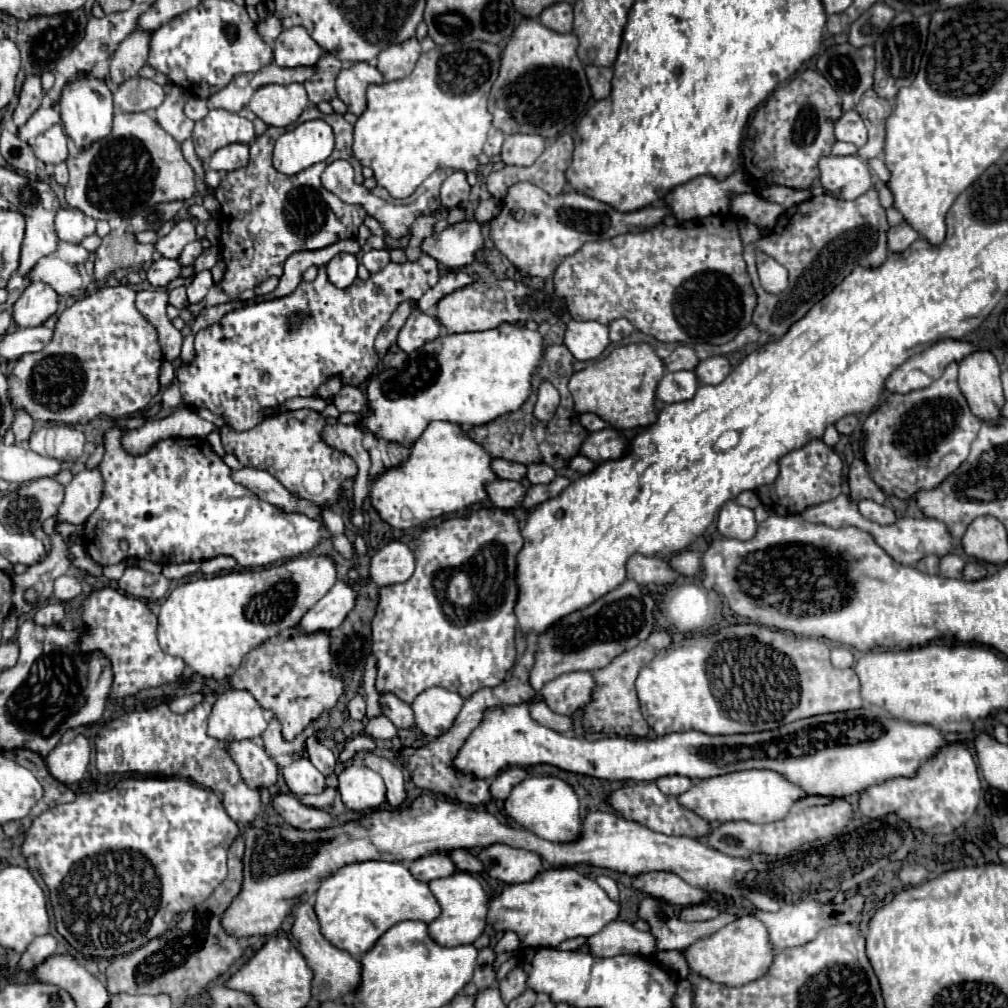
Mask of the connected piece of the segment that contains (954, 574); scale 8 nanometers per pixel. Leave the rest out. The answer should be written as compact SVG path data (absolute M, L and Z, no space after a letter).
M947 554L941 558L941 576L945 578L963 578L965 562L957 554Z

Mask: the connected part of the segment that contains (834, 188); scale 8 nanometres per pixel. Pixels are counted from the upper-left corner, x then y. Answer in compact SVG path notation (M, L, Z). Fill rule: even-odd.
M825 156L819 160L821 186L841 200L855 200L871 188L869 166L859 156Z

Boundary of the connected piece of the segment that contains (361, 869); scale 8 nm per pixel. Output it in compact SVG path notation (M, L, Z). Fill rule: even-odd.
M355 862L339 868L331 878L325 878L315 894L315 914L321 924L323 936L333 944L339 946L341 950L347 950L355 958L363 958L371 946L397 922L403 920L423 920L423 922L433 922L441 914L441 906L437 898L431 894L431 888L427 882L419 882L411 870L403 862Z

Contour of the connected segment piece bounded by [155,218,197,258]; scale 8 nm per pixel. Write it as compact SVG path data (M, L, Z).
M185 218L185 220L175 222L173 230L171 230L167 236L163 236L163 238L157 240L155 248L157 248L157 252L159 252L161 256L165 256L165 258L179 258L179 254L183 252L183 248L185 248L189 242L193 242L195 238L197 238L197 234L195 234L195 224L191 222L191 218Z

